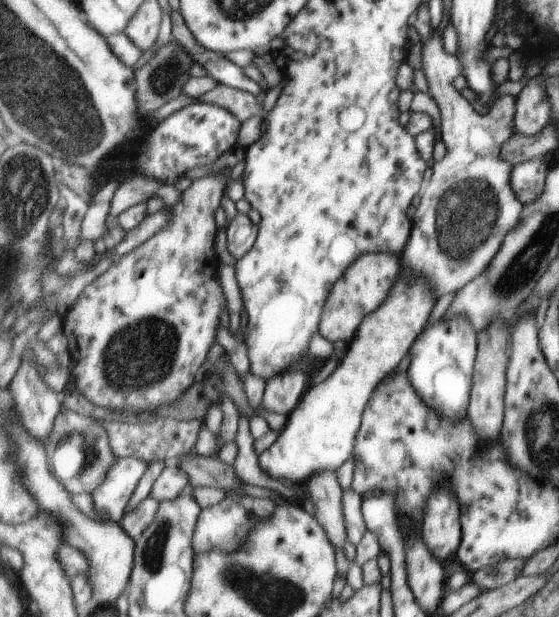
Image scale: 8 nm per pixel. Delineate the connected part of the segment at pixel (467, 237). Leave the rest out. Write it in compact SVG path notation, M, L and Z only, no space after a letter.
M431 28L432 35L422 44L422 71L429 86L428 98L433 106L438 107L438 118L441 119L441 138L447 145L447 156L437 161L428 173L428 180L422 189L420 203L413 218L413 230L408 246L405 247L401 262L407 270L415 272L419 279L429 283L434 293L445 296L449 292L457 294L463 287L467 287L476 276L481 276L489 268L489 262L495 259L501 242L505 236L519 224L519 216L523 212L523 204L517 200L511 188L511 170L509 162L503 162L501 146L508 142L516 130L517 97L511 94L500 96L486 112L481 112L473 101L461 94L453 82L462 74L460 58L449 54L443 48L443 38L439 30Z

